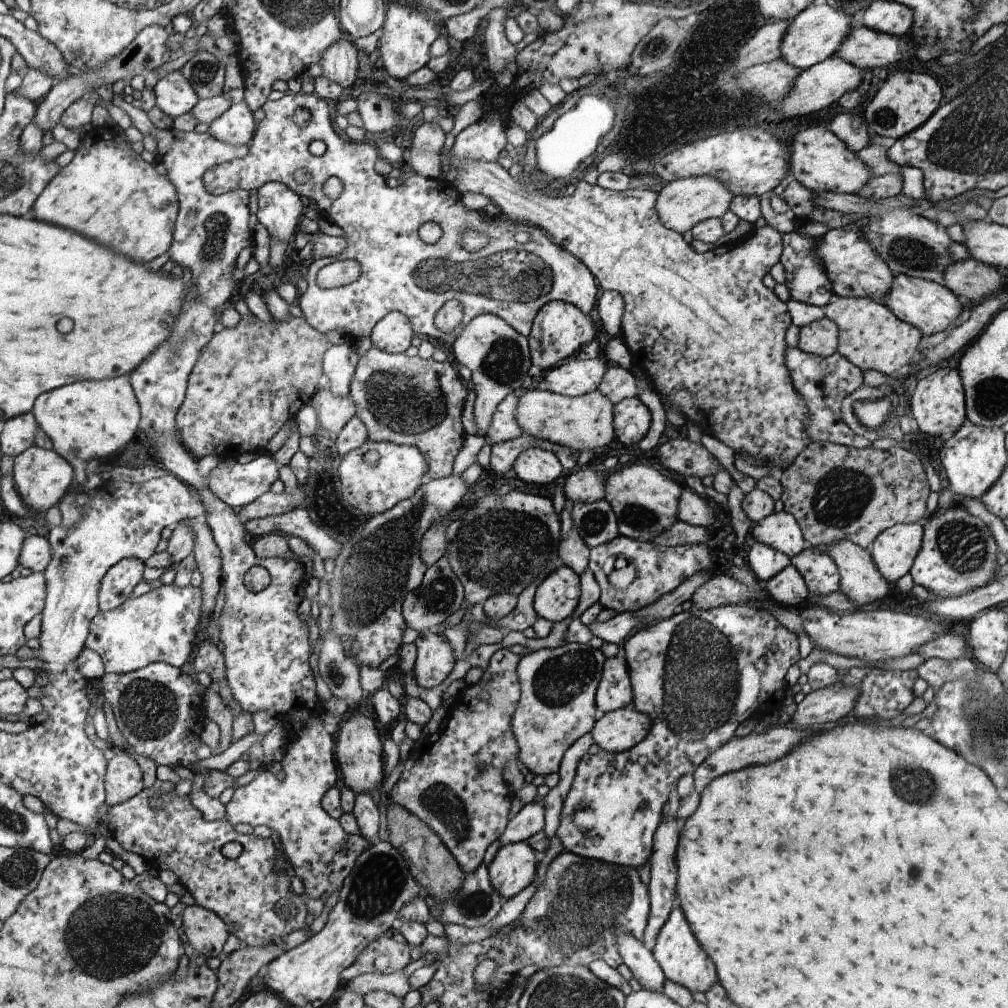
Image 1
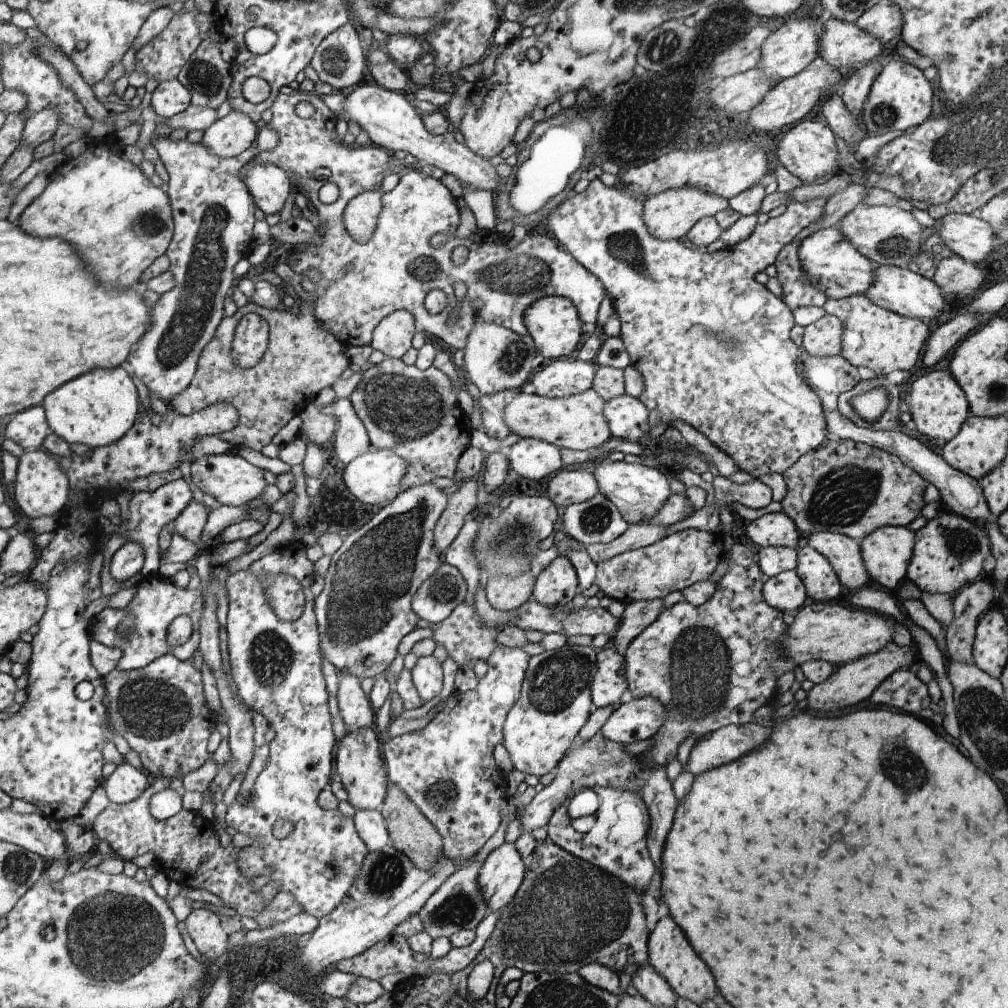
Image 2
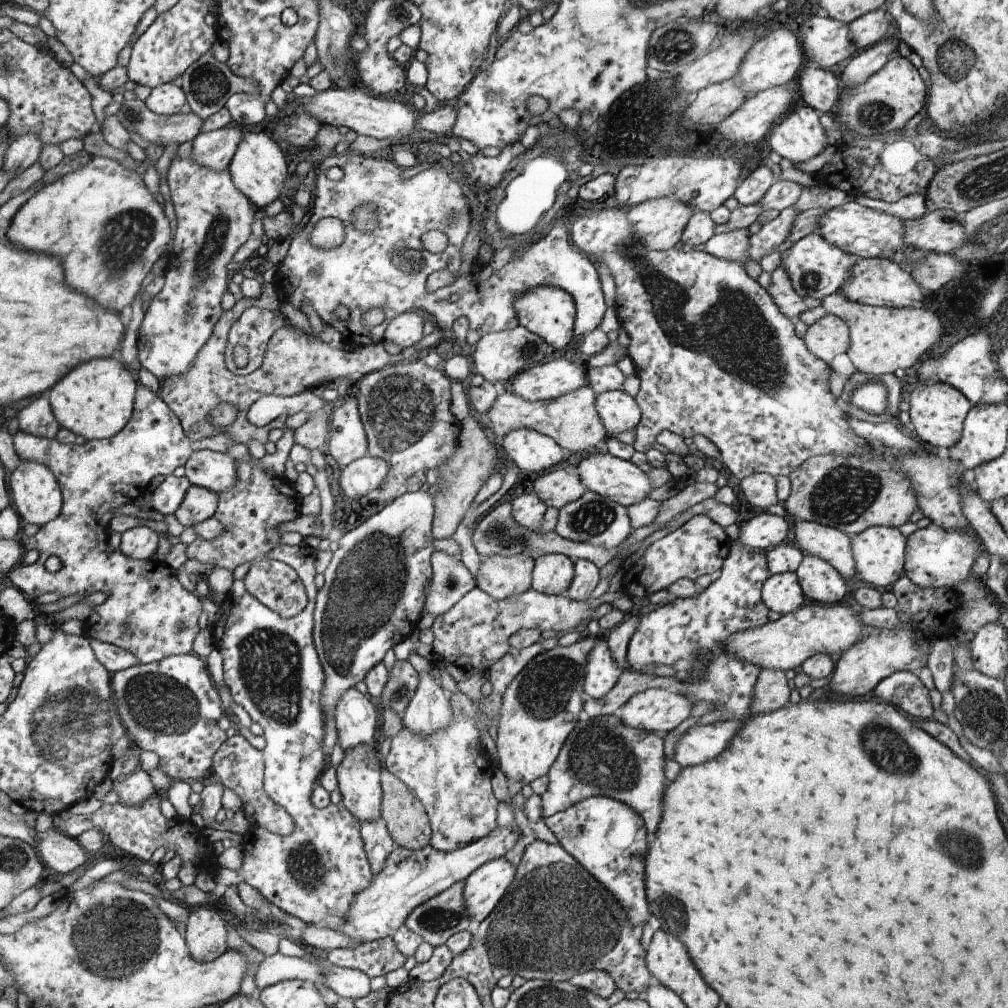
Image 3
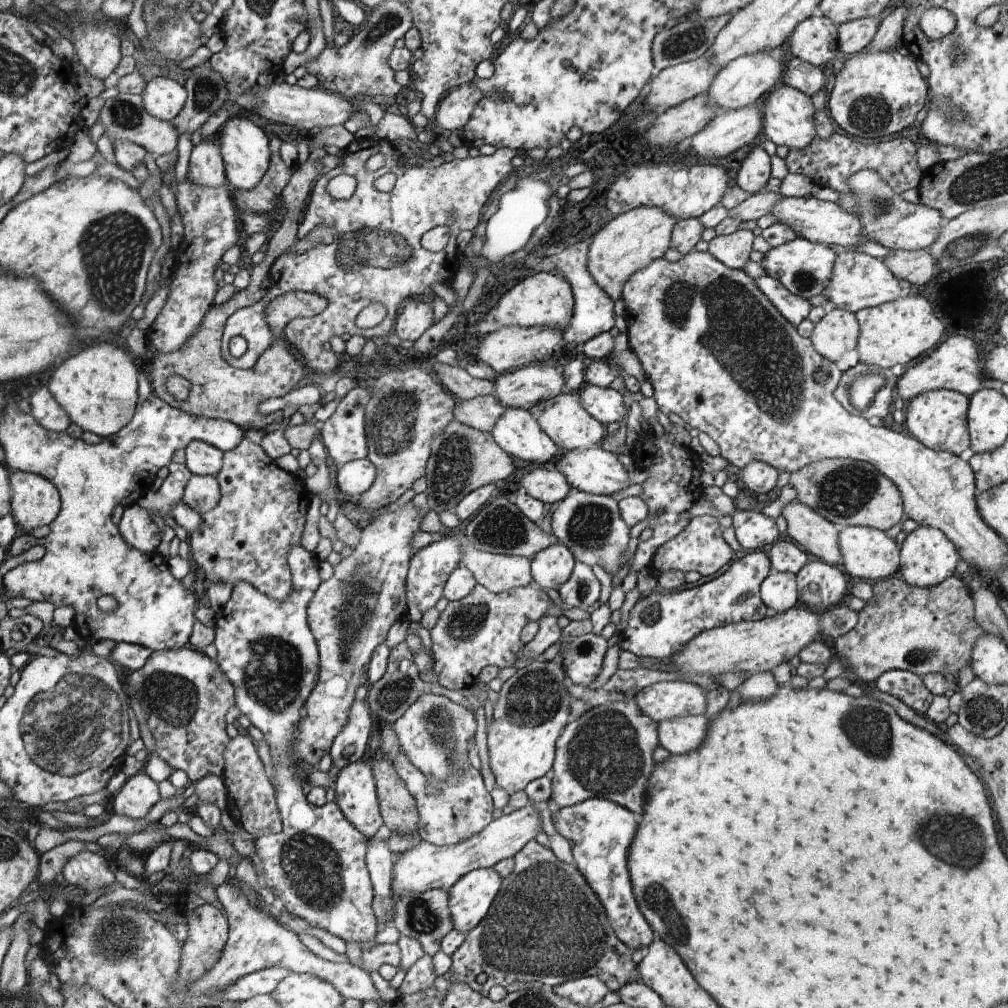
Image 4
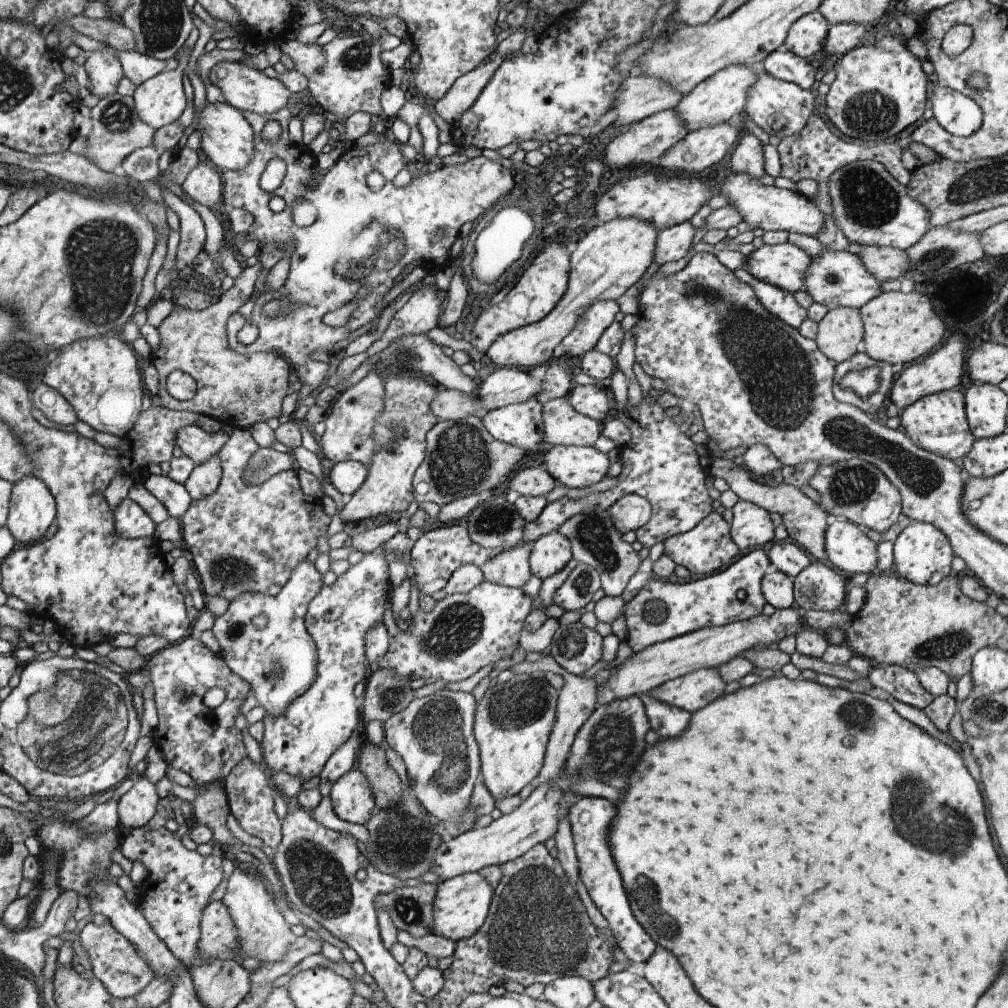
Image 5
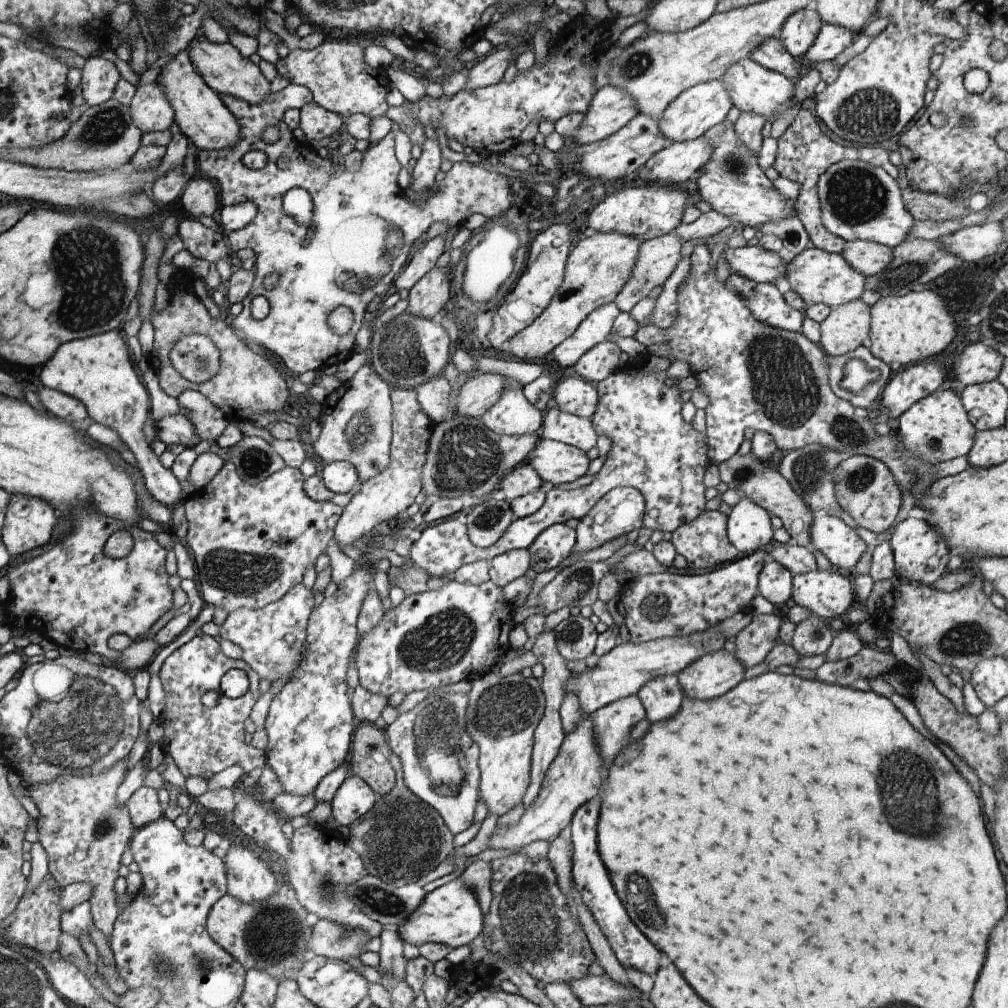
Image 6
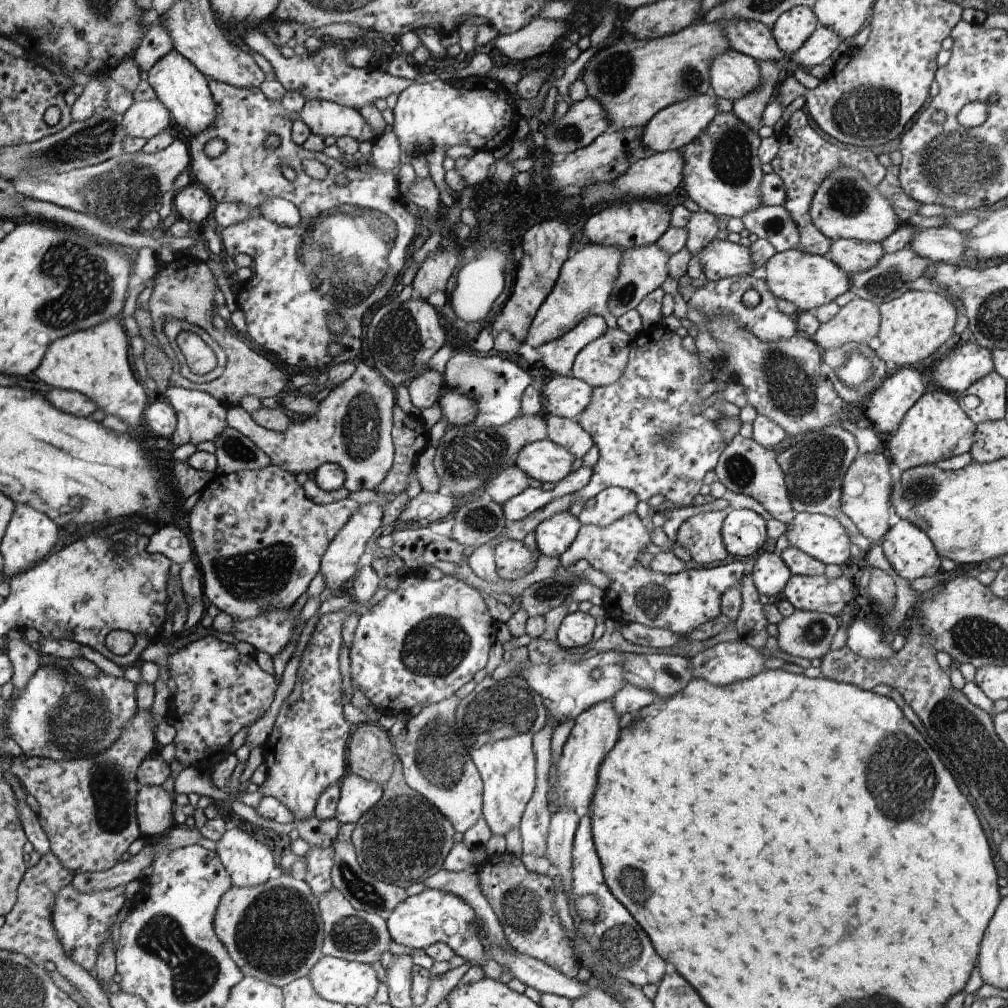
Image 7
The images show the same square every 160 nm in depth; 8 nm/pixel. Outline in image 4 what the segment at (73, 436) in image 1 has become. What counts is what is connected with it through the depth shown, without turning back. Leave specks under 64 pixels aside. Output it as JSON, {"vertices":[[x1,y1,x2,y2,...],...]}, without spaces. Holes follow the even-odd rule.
{"vertices":[[114,344,83,345,66,360,61,361,47,387,56,402,67,411,71,423,84,432,102,438,119,433,135,417,138,409,138,368,126,350]]}

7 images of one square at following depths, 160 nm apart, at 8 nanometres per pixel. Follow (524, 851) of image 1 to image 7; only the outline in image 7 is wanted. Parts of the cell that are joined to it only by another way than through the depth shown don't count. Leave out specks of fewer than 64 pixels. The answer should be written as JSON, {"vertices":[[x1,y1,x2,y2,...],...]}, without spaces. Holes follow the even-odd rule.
{"vertices":[[426,889,410,896,390,912,387,929,392,941,412,949,425,949,438,942,448,944,454,954,466,961,476,961,479,966,487,964,486,948,483,947,483,928,474,908,452,892]]}

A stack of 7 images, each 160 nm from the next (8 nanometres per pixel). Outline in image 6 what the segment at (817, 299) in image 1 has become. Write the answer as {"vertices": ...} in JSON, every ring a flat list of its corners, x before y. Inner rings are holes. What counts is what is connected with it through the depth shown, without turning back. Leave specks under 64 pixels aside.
{"vertices":[[736,273,730,274,724,282,744,298,758,322,780,330,801,332,806,314,792,308,774,283,756,283]]}

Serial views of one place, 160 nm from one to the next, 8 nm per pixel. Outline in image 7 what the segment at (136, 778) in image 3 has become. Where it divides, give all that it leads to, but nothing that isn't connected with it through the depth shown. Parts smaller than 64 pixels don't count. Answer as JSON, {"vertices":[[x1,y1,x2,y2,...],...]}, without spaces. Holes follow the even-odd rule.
{"vertices":[[141,786,138,793,138,804,136,811,138,812,139,830,143,837,164,836,164,830,168,830,174,824,174,800,172,796,162,788,162,786]]}

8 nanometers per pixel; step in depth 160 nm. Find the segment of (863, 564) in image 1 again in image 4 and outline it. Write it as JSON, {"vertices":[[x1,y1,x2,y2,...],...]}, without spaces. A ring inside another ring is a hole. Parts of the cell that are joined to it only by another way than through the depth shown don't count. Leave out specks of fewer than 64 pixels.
{"vertices":[[792,501,783,507,782,516,788,522,786,536,819,558,820,561,838,565,841,562,839,546,840,527,816,514,808,506]]}

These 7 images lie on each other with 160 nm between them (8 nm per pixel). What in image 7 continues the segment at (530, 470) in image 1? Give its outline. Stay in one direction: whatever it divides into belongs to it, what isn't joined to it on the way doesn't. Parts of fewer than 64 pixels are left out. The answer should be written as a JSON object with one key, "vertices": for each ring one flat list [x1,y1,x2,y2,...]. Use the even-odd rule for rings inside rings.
{"vertices":[[456,354,448,360,443,373,446,390,464,392,476,398,479,414,475,419,478,427,506,426,516,418,524,416,523,395,527,392,530,378,518,364,500,356,478,356,478,354]]}

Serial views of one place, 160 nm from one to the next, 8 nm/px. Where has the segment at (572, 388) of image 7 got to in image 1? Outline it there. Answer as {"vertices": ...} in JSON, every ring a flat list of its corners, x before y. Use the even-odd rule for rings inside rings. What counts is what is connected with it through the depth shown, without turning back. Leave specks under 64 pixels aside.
{"vertices":[[638,397,618,402,615,407,617,440,626,446,639,444,650,430,651,413]]}

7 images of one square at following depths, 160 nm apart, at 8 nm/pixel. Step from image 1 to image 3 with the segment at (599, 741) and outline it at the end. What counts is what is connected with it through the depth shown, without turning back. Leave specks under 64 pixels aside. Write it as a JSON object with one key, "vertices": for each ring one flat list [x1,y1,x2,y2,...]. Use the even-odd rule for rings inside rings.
{"vertices":[[650,689,630,698,616,716,624,726,642,732,667,732,677,728,690,717,693,704,683,694,670,690]]}

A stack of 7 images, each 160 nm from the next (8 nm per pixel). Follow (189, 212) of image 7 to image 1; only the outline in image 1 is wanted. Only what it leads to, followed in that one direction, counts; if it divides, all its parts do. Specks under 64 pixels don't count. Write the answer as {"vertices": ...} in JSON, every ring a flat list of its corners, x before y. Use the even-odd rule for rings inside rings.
{"vertices":[[242,100,232,105,227,113,216,118,216,121,210,124,207,134,214,135,216,139,234,146,251,145,258,129,257,124,251,107]]}

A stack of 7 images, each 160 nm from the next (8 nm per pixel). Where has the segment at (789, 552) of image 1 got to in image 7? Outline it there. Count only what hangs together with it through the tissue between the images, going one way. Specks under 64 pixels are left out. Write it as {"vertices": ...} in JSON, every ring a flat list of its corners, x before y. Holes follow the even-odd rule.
{"vertices":[[736,509,724,520,722,539,729,554,740,558,752,556,768,540,767,521,752,510]]}

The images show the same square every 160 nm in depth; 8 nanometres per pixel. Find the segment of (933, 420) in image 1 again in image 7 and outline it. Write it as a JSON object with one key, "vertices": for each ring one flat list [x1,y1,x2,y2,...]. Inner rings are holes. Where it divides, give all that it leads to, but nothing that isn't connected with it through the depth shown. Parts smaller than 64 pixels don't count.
{"vertices":[[925,392,904,416,888,445,890,462,902,471,926,464,936,464,964,453,970,453,976,424,961,410,958,401,946,392]]}

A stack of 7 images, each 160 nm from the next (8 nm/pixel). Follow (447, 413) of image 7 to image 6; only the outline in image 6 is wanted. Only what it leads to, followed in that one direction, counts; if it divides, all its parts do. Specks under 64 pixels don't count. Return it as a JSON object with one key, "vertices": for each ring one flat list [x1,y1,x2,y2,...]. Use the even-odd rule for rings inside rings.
{"vertices":[[480,373,468,378,460,387,456,398,456,414,470,418,482,418,483,414,502,397,507,382,495,373]]}

